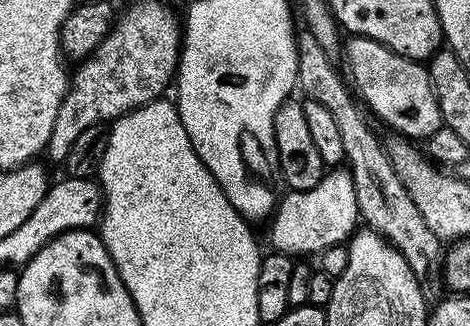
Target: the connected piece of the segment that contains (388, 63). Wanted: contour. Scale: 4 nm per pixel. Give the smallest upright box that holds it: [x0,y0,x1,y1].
[345,37,443,140]

